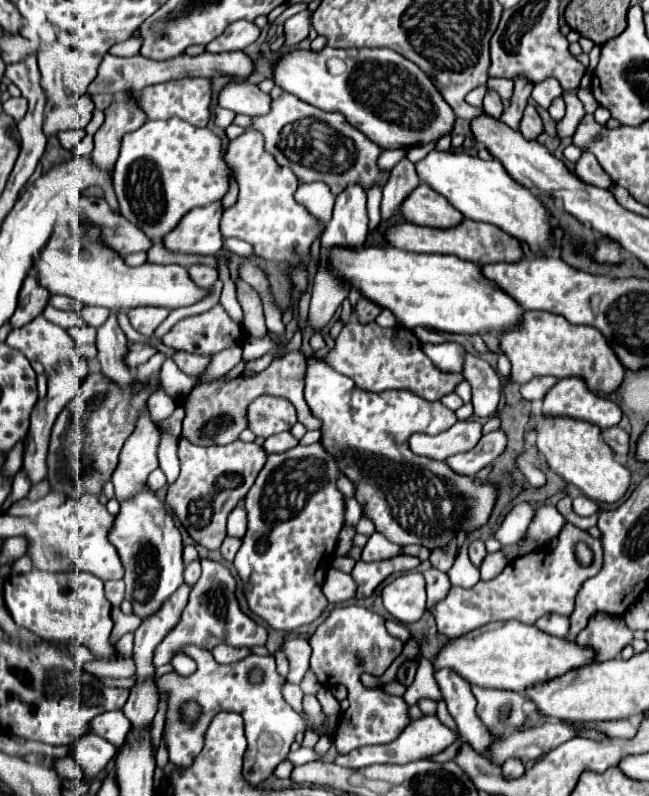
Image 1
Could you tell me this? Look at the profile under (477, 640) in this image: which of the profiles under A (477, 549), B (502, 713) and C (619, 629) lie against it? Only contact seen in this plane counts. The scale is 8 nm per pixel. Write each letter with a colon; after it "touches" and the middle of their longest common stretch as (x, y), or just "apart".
A: apart
B: touches (497, 688)
C: touches (588, 646)

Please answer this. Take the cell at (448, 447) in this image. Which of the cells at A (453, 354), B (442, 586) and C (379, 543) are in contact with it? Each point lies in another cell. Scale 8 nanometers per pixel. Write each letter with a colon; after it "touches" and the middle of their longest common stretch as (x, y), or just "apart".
A: apart
B: apart
C: apart

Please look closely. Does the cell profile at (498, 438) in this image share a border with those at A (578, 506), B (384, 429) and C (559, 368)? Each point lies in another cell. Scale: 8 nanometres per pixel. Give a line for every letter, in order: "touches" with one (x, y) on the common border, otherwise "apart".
A: apart
B: touches (457, 471)
C: apart

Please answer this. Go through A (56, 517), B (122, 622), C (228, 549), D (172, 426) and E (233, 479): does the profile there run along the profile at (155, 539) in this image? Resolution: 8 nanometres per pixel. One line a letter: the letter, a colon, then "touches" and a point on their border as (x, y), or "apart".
A: touches (115, 548)
B: touches (137, 616)
C: apart
D: apart
E: touches (170, 511)

